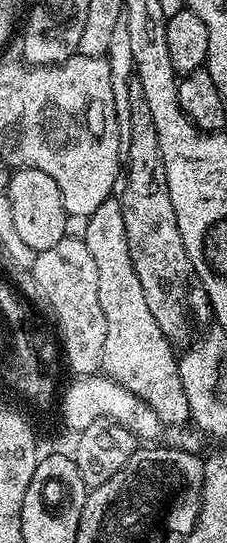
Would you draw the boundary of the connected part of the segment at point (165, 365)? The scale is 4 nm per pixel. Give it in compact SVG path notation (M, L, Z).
M119 198L107 199L94 213L87 216L82 232L86 249L94 257L94 265L98 269L98 305L102 305L102 313L106 317L106 346L102 349L102 365L100 371L114 380L118 385L130 389L143 403L148 403L154 413L158 413L161 424L176 429L189 422L186 391L182 389L180 365L174 344L158 329L158 321L154 321L154 313L150 313L150 305L146 305L146 293L142 293L142 281L138 281L138 273L134 273L134 265L130 261L130 245L126 241L126 221L122 221L122 209Z

